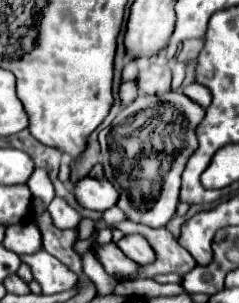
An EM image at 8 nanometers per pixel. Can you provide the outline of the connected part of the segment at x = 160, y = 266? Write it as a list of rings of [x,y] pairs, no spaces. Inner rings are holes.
[[[128,220],[114,224],[112,228],[121,230],[124,235],[131,233],[142,234],[150,242],[150,246],[156,250],[156,262],[152,262],[148,266],[142,266],[136,274],[128,276],[128,280],[154,278],[156,274],[168,274],[168,272],[176,272],[176,274],[184,276],[196,266],[196,260],[190,256],[190,252],[184,250],[178,244],[178,240],[166,228],[152,230],[148,226],[132,224]]]

